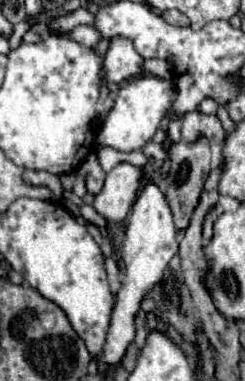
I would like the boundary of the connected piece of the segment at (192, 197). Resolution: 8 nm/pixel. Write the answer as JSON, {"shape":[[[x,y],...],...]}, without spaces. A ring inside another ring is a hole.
{"shape":[[[201,138],[201,140],[193,142],[193,144],[185,144],[185,142],[173,144],[171,150],[169,150],[169,158],[171,158],[171,168],[167,172],[163,192],[165,192],[165,198],[167,198],[169,206],[171,206],[175,228],[185,230],[189,226],[189,218],[191,218],[195,206],[199,204],[199,196],[201,196],[205,178],[207,178],[207,174],[211,170],[209,142],[207,142],[207,138]]]}

